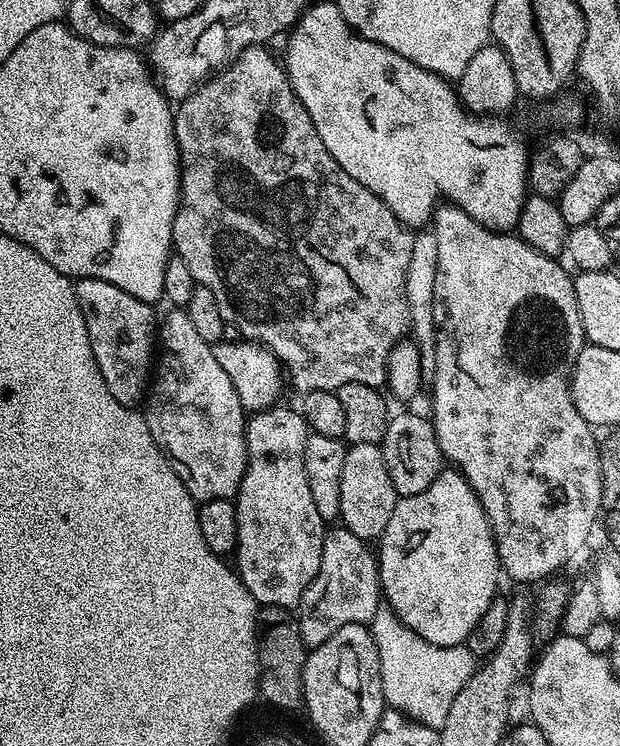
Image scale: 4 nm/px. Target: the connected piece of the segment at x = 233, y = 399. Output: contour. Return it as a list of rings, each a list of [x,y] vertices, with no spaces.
[[[172,310],[169,313],[165,320],[163,317],[158,328],[158,355],[154,360],[154,375],[142,408],[144,421],[146,426],[150,426],[150,434],[163,450],[174,474],[182,478],[186,490],[196,501],[232,500],[248,470],[248,426],[244,407],[238,398],[238,390],[234,390],[234,382],[230,382],[226,370],[218,366],[212,345],[195,332],[187,311]]]

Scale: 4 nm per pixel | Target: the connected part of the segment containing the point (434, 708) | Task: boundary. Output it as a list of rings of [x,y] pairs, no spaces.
[[[387,606],[374,614],[370,631],[374,646],[378,646],[385,705],[422,726],[439,730],[446,722],[454,698],[478,669],[477,657],[464,644],[447,648],[426,642],[426,638],[414,634]]]

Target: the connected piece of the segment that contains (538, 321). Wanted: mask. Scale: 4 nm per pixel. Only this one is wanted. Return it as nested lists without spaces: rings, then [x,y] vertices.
[[[441,203],[432,213],[430,221],[437,238],[437,273],[434,274],[433,318],[436,327],[436,370],[431,375],[432,412],[430,419],[434,426],[434,434],[438,438],[438,446],[442,450],[445,461],[457,472],[461,472],[470,482],[478,502],[482,502],[482,510],[490,522],[490,530],[494,534],[494,542],[498,550],[500,566],[505,577],[517,580],[520,584],[532,584],[535,580],[544,582],[549,579],[567,560],[572,560],[584,548],[588,535],[592,532],[592,523],[601,515],[602,507],[600,450],[593,425],[578,414],[572,401],[570,377],[572,363],[585,346],[582,318],[578,314],[578,298],[573,277],[568,277],[569,269],[559,259],[534,250],[519,235],[507,232],[492,232],[486,226],[474,222],[470,214],[466,214],[457,204]]]

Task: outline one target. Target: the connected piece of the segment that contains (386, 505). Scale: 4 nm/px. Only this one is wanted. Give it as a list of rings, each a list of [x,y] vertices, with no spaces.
[[[353,444],[348,448],[346,462],[342,466],[341,497],[339,523],[348,528],[350,534],[358,534],[358,538],[379,541],[386,530],[386,522],[390,522],[390,514],[394,514],[398,499],[379,444]]]

